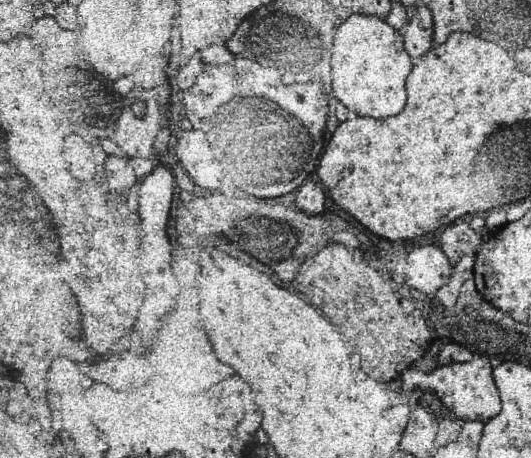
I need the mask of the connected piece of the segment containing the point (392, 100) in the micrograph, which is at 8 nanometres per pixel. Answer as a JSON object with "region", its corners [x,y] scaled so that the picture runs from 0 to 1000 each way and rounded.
{"region":[[[661,35],[631,70],[623,109],[627,201],[672,253],[748,253],[766,227],[763,175],[778,144],[782,135],[766,122],[751,70],[702,35]]]}

